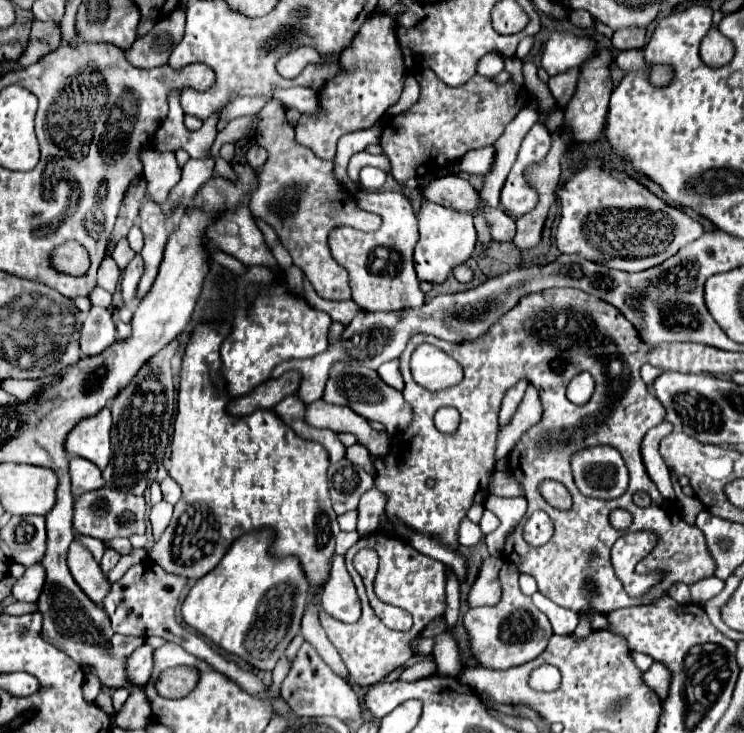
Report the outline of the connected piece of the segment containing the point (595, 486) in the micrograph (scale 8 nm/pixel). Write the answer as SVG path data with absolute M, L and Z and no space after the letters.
M611 446L587 448L571 460L575 484L589 498L613 500L627 490L629 474L625 462Z

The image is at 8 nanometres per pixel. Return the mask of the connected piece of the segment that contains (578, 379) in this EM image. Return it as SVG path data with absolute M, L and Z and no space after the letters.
M581 372L567 384L567 398L573 404L585 404L591 398L593 390L595 390L595 382L593 382L591 374L589 372Z

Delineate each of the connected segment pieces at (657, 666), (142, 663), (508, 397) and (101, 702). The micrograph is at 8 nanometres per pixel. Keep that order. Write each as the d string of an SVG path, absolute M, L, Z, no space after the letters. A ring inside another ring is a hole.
M653 662L653 666L651 666L647 672L643 672L643 680L645 680L645 684L647 684L661 700L667 700L667 696L669 696L669 684L671 684L671 670L665 668L665 664ZM663 674L667 674L667 692L665 692L665 688L663 688L663 684L665 684Z
M149 644L139 646L127 658L127 670L129 670L129 682L133 686L143 686L153 670L153 648Z
M521 380L521 382L517 382L517 384L505 394L503 406L501 406L501 412L499 412L499 424L509 422L509 418L513 416L515 408L519 406L519 402L521 402L521 398L523 398L523 394L525 394L525 388L527 388L527 382Z
M103 688L101 692L99 692L99 696L97 696L97 700L95 700L95 704L101 708L101 710L105 710L107 714L113 714L115 710L113 710L113 702L111 702L111 696L113 696L113 688Z

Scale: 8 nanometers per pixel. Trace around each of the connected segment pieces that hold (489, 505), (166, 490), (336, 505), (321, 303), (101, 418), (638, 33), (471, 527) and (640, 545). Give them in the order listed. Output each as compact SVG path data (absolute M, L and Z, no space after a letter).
M491 494L485 500L485 508L491 510L501 520L501 526L485 538L489 550L497 552L505 544L505 538L515 530L519 520L525 516L527 502L523 498L499 498Z
M169 476L161 482L161 492L163 492L163 500L169 502L169 504L175 504L175 502L181 498L179 486L177 486L177 484L173 482L173 478L169 478Z
M341 460L329 466L329 492L335 514L345 514L355 510L361 496L373 488L373 476L361 466Z
M306 277L303 281L305 296L307 296L307 302L317 308L317 310L323 310L327 312L333 321L341 322L341 324L347 326L359 312L359 306L353 302L353 300L341 300L341 302L329 302L329 300L323 300L317 296L315 290L311 286Z
M103 408L99 414L81 420L73 428L73 432L69 432L65 450L69 454L87 458L99 470L105 470L111 458L109 430L111 430L111 412L109 408Z
M625 28L617 30L611 38L613 48L617 50L629 50L629 48L643 48L647 40L647 30L645 28Z
M465 518L465 522L461 522L461 530L459 530L459 543L468 548L475 546L483 537L479 524L471 522L469 518Z
M629 532L619 538L611 550L611 558L629 558L629 562L639 562L655 546L655 536L649 532Z

